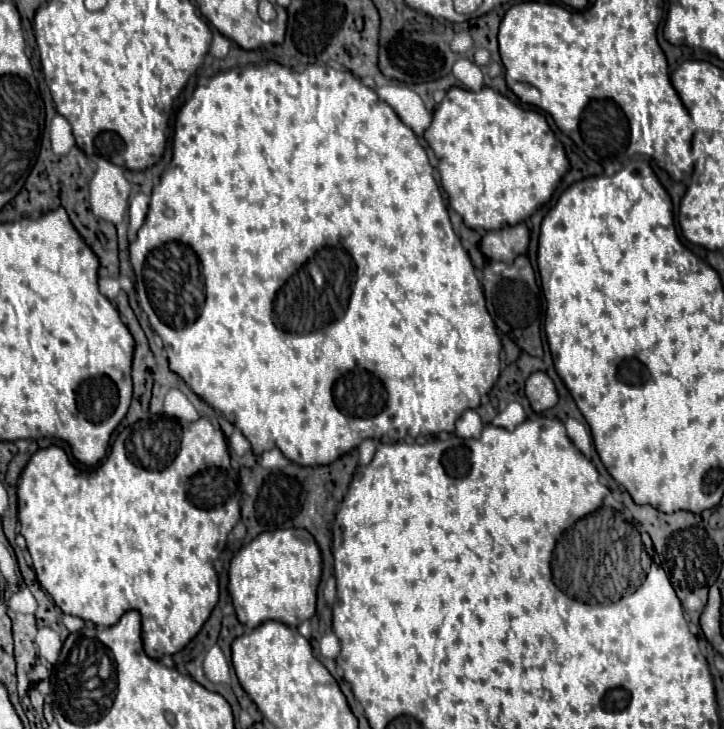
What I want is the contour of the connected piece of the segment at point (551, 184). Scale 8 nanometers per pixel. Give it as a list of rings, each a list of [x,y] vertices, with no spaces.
[[[464,88],[448,90],[448,96],[436,108],[432,126],[424,132],[426,142],[440,154],[442,188],[450,194],[450,206],[464,218],[468,228],[498,230],[524,222],[538,206],[546,204],[556,184],[570,170],[564,146],[556,140],[546,118],[534,110],[524,110],[492,88],[470,92]]]

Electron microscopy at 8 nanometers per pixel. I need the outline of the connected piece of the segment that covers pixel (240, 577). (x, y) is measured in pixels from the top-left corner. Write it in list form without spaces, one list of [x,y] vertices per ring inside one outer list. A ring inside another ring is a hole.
[[[288,528],[256,536],[250,544],[240,548],[228,570],[228,592],[238,620],[248,628],[256,628],[266,620],[280,620],[296,628],[312,618],[322,576],[320,564],[320,548],[308,530]]]

